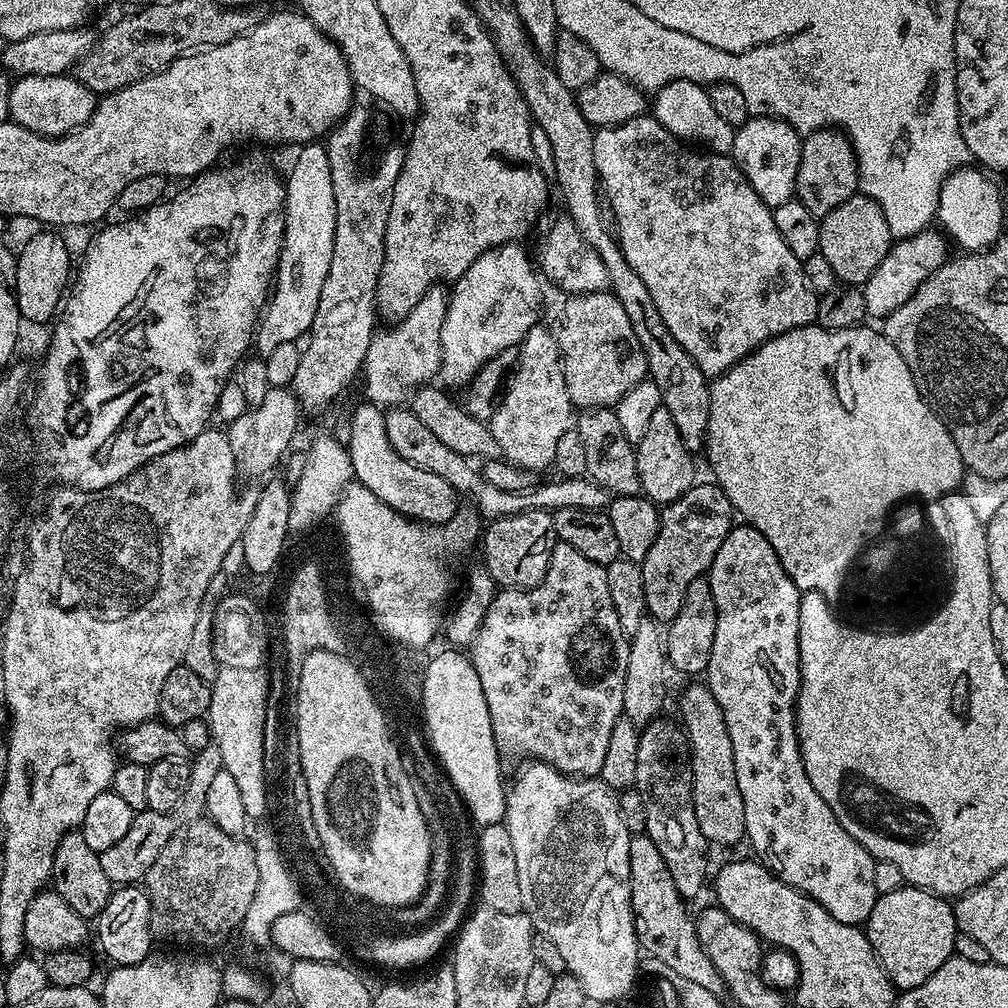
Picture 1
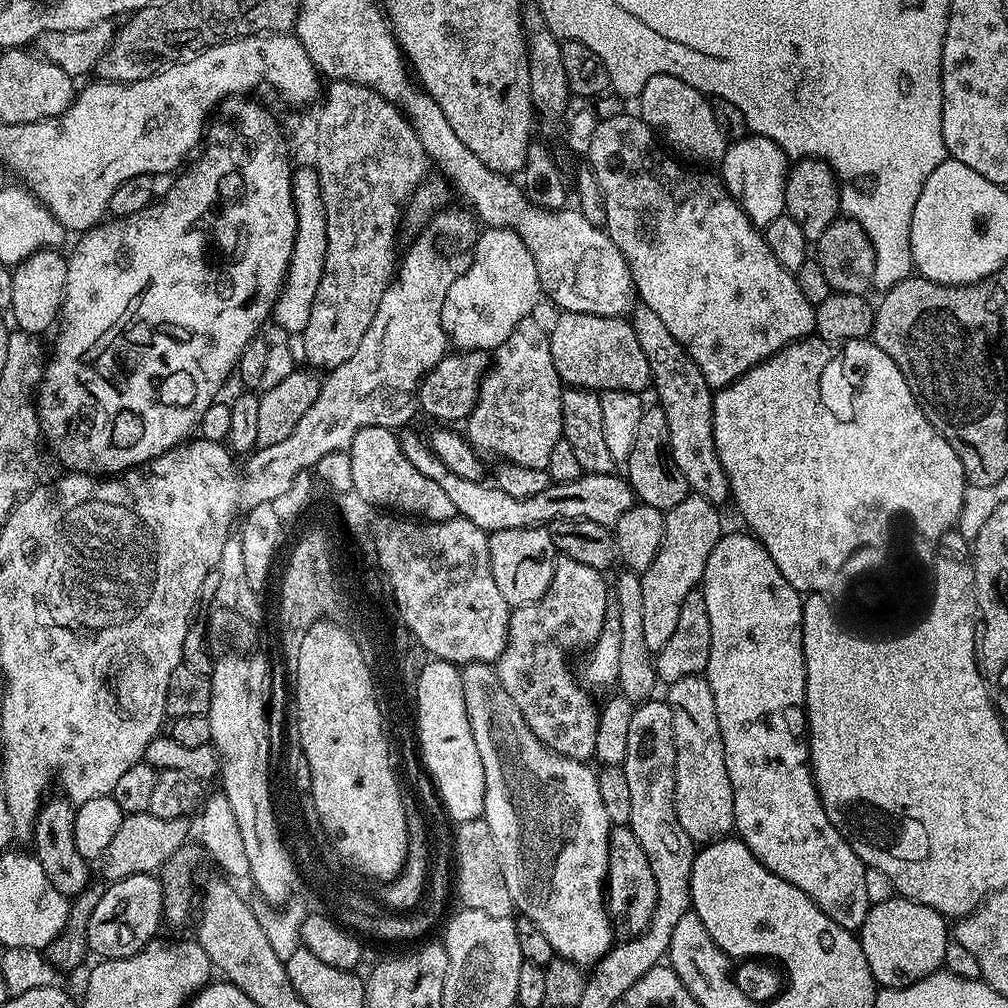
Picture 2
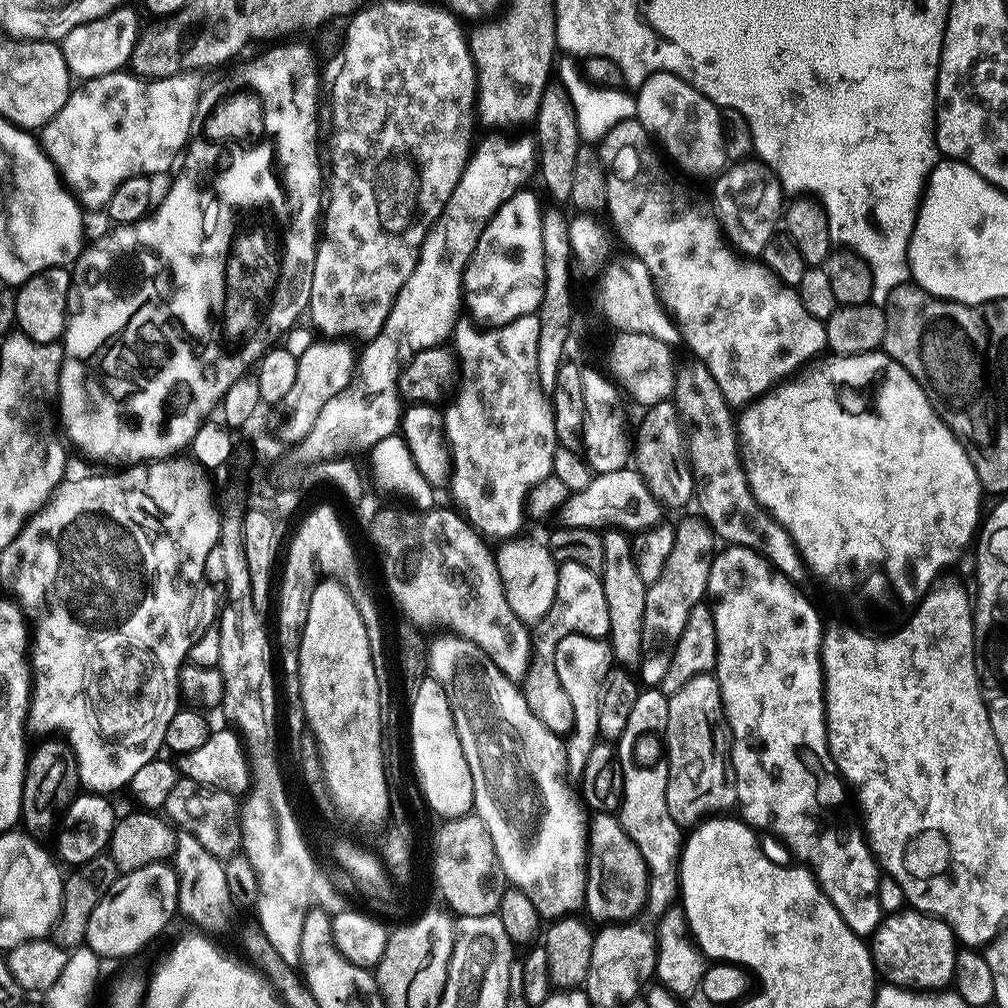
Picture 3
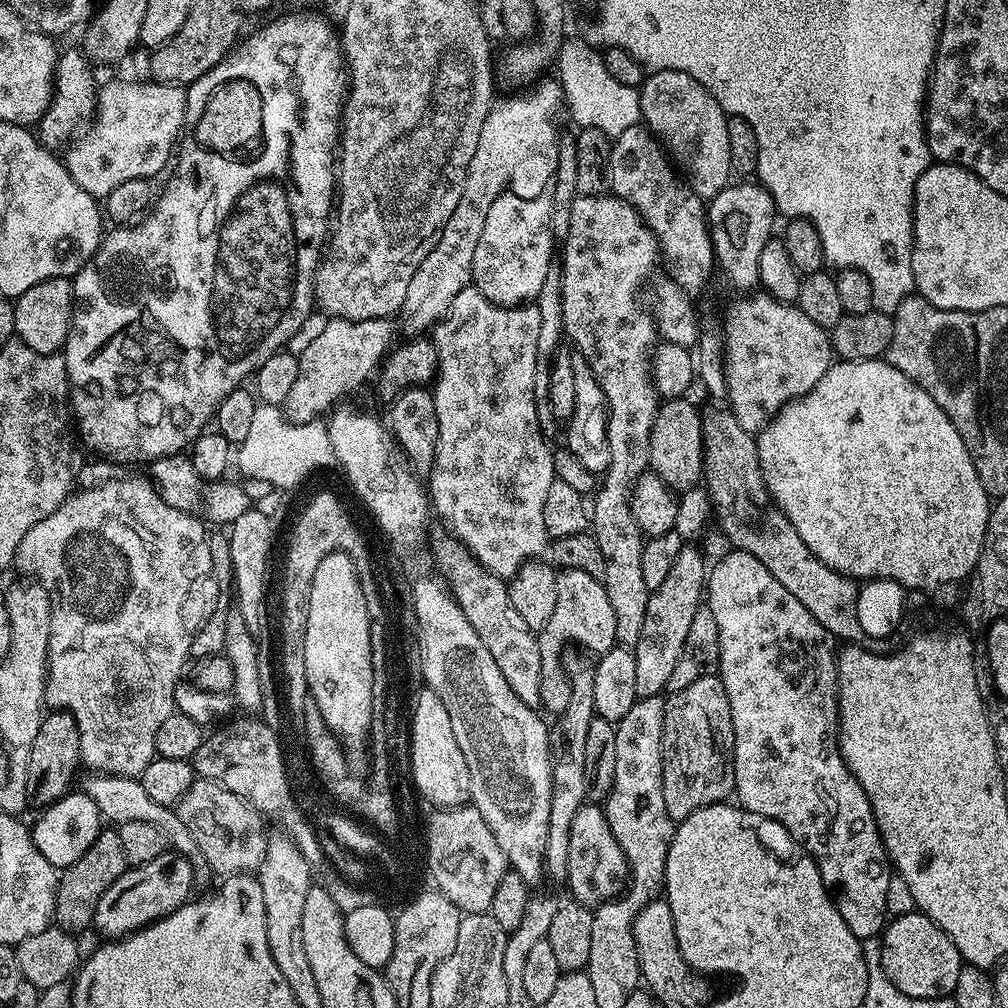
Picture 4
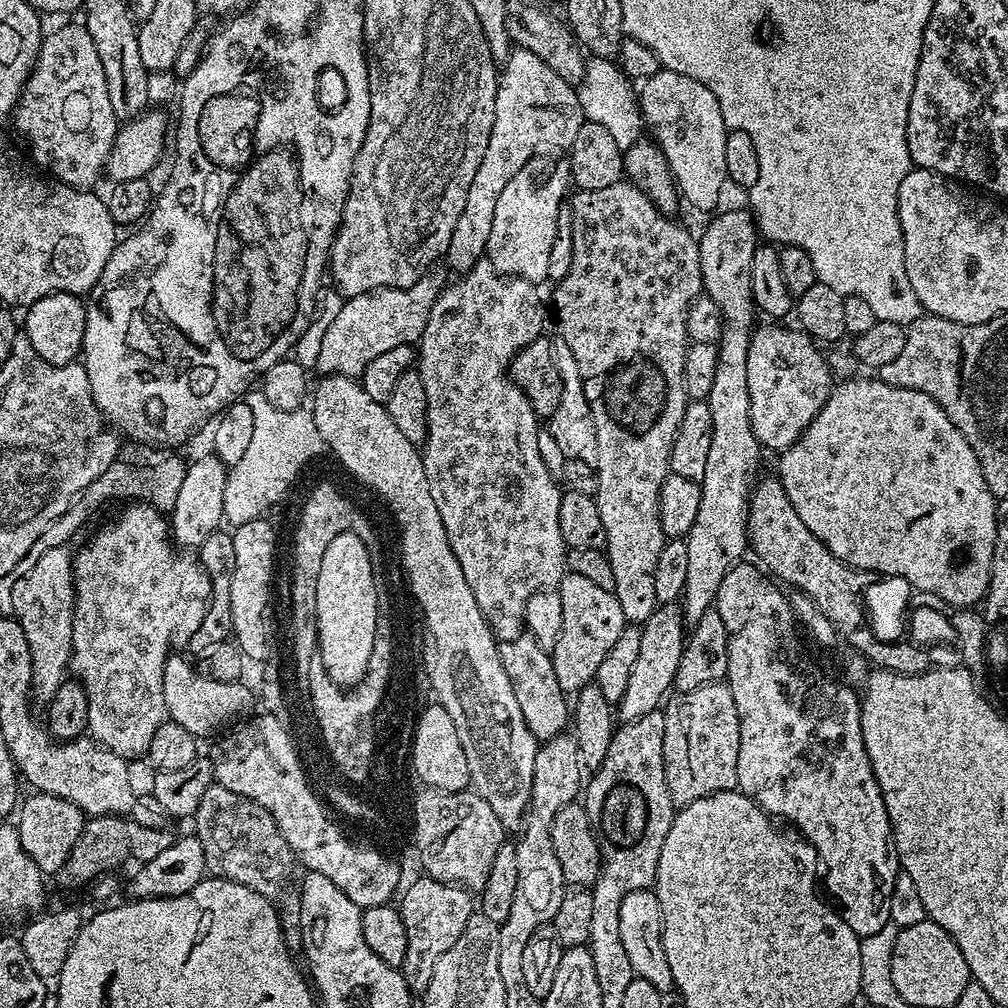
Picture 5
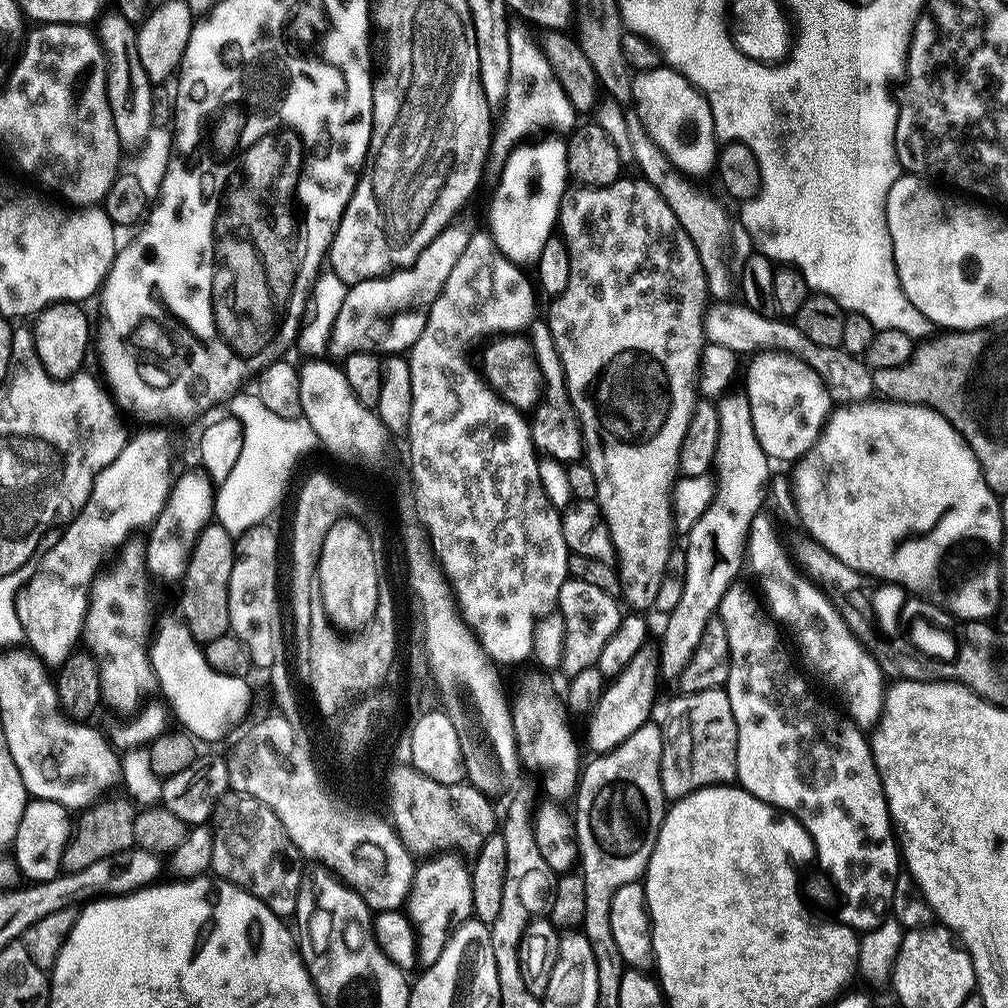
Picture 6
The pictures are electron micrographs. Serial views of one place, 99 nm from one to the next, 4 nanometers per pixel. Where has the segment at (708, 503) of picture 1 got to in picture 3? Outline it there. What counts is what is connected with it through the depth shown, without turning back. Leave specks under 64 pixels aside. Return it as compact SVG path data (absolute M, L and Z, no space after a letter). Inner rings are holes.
M699 515L688 516L681 524L679 522L675 525L674 544L669 557L666 558L666 564L658 580L648 585L646 594L642 626L644 649L638 669L638 680L641 685L658 686L662 678L666 678L666 669L670 666L670 658L674 658L678 638L682 638L686 618L690 618L690 610L694 610L694 606L705 599L712 557L717 551L718 537L709 528L707 521Z

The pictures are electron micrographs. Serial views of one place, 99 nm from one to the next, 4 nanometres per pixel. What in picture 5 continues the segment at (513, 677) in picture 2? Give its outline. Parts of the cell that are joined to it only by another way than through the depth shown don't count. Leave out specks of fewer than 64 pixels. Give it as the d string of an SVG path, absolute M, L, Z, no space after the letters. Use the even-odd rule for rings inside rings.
M565 571L558 591L562 598L562 634L558 634L558 642L550 649L550 655L558 686L566 694L575 694L595 681L602 658L618 642L618 634L622 634L626 621L615 592L602 590L602 586L582 578L582 574Z

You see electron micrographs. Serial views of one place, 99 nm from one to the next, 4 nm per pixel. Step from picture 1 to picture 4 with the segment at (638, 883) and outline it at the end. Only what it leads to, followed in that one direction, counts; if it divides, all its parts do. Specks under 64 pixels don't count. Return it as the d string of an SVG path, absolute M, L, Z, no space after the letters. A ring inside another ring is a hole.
M586 802L578 814L574 814L574 822L570 822L567 887L572 887L576 892L588 892L592 888L597 901L603 902L615 900L624 891L629 879L626 854L606 822L603 807L596 802Z

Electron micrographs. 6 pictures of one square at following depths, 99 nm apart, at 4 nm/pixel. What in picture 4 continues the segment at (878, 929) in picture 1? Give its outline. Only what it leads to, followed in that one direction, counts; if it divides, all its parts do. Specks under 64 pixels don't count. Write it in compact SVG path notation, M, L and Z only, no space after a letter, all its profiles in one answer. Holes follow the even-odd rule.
M917 910L889 919L878 943L880 969L902 994L919 1000L943 1000L951 997L954 986L958 986L958 970L962 967L958 950L944 931L923 912Z

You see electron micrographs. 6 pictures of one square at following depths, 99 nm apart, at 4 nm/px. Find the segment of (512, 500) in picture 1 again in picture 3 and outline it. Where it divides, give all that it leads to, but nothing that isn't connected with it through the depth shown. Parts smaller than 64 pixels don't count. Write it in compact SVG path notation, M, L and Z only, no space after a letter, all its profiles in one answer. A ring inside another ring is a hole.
M632 466L593 475L585 489L569 491L564 504L558 508L559 523L565 528L623 530L628 534L661 523L660 512L662 513L662 505L656 501L654 494L650 494L646 482Z

